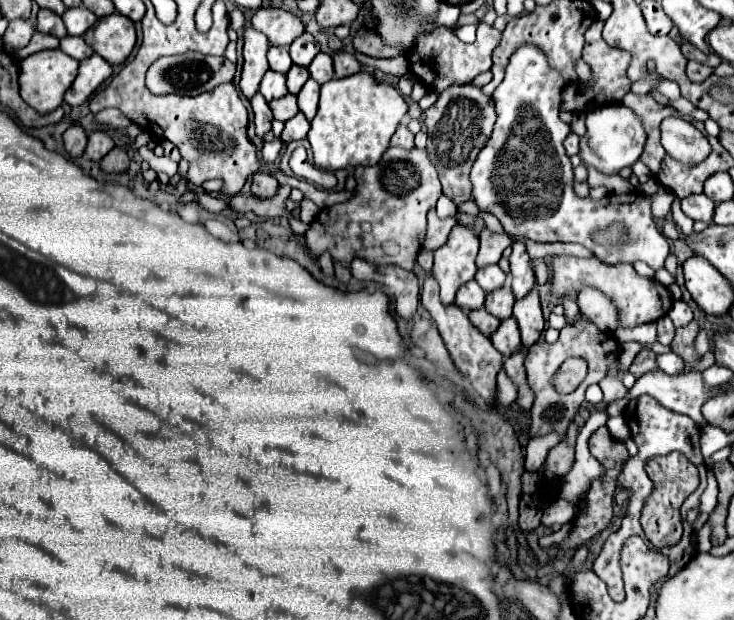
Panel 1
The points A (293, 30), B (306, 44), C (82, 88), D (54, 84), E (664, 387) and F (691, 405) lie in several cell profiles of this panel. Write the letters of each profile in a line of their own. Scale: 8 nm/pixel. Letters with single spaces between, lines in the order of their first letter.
A
B
C
D
E F

